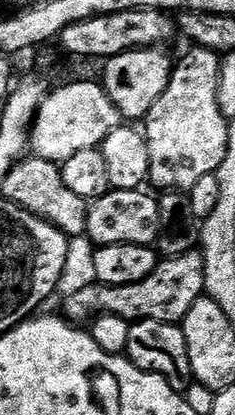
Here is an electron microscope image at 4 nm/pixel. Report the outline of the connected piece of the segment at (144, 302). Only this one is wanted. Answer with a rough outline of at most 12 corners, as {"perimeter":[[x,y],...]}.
{"perimeter":[[203,252],[157,260],[138,283],[91,283],[63,316],[183,322],[205,296]]}

